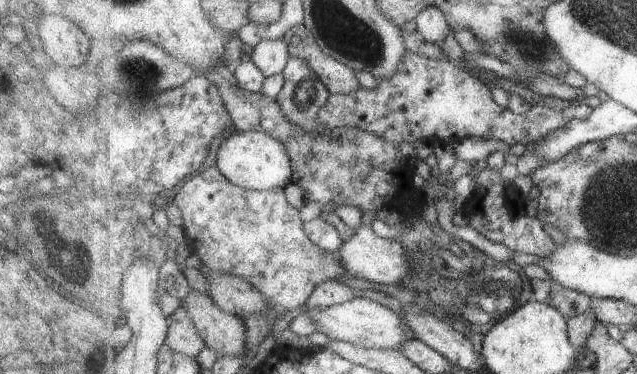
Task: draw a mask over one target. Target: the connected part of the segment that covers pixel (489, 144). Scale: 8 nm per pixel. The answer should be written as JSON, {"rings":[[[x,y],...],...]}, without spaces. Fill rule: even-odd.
{"rings":[[[466,138],[460,143],[454,146],[453,154],[455,161],[468,160],[472,164],[478,162],[478,160],[484,160],[488,158],[494,152],[502,152],[510,154],[510,147],[512,144],[504,142],[504,140],[498,140],[498,138]]]}

